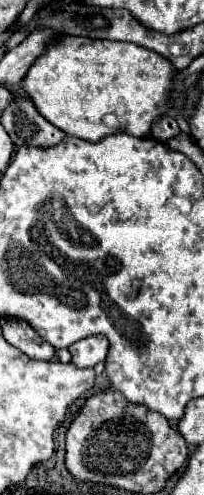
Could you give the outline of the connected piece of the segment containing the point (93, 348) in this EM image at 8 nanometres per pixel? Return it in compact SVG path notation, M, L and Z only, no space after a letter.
M99 334L83 338L81 342L73 342L73 346L69 346L69 352L73 356L71 362L81 368L93 368L97 362L105 360L107 348L109 348L109 342Z

